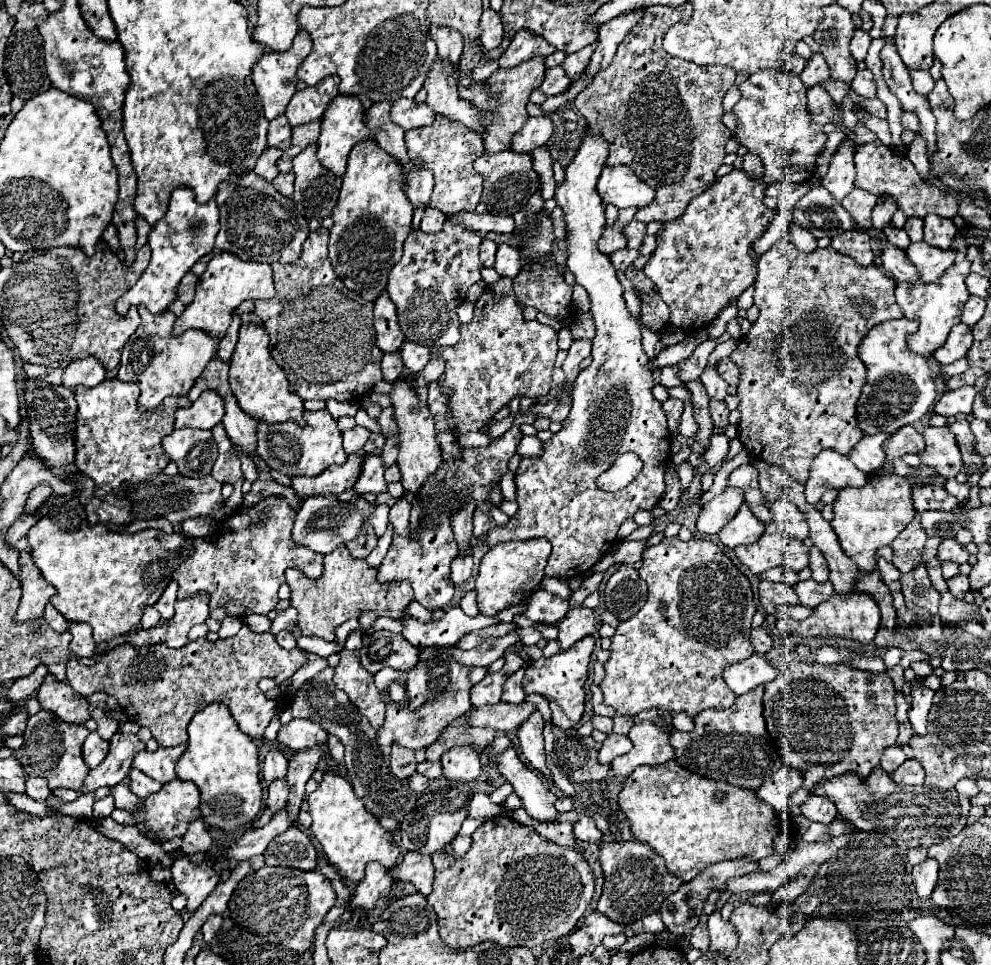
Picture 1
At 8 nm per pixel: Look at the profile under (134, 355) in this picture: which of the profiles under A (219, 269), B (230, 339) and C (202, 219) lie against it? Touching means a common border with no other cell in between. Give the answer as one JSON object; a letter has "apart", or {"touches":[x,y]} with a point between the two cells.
{"A":{"touches":[192,329]},"B":{"touches":[217,347]},"C":{"touches":[151,312]}}

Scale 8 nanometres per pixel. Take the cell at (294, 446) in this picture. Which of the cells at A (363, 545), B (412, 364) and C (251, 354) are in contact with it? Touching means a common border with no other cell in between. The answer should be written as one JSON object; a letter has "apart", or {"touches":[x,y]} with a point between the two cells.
{"A":"apart","B":"apart","C":{"touches":[288,421]}}

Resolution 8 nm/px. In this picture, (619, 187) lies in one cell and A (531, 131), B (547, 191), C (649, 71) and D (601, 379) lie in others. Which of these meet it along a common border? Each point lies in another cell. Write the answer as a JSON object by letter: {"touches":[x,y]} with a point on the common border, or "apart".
{"A":"apart","B":"apart","C":{"touches":[640,180]},"D":{"touches":[596,187]}}

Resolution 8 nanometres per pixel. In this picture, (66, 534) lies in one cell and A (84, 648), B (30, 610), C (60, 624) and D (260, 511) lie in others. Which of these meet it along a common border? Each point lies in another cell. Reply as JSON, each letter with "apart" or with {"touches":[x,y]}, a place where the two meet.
{"A":{"touches":[89,625]},"B":{"touches":[43,576]},"C":{"touches":[59,612]},"D":{"touches":[183,560]}}

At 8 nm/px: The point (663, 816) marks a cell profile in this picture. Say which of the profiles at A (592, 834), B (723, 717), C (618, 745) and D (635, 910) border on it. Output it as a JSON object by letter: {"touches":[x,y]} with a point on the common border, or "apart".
{"A":"apart","B":{"touches":[711,778]},"C":"apart","D":{"touches":[662,858]}}

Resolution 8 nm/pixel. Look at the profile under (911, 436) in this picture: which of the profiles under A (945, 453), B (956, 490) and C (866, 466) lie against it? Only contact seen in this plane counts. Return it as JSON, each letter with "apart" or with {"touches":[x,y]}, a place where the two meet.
{"A":{"touches":[924,442]},"B":"apart","C":{"touches":[882,448]}}

